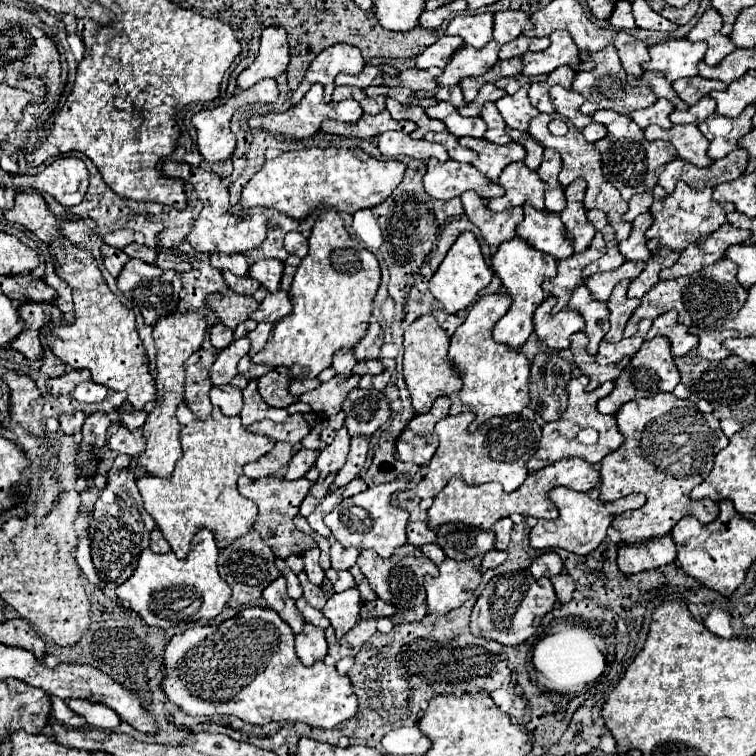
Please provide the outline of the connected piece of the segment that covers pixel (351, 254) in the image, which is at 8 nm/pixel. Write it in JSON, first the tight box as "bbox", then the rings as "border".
{"bbox":[251,210,381,380],"border":[[[323,210],[309,236],[309,254],[301,260],[301,266],[297,268],[297,274],[289,290],[293,312],[273,326],[273,334],[267,340],[265,348],[257,352],[251,358],[251,362],[267,364],[267,366],[287,366],[291,380],[317,378],[319,372],[331,366],[331,358],[337,350],[353,348],[367,332],[371,302],[375,298],[379,280],[381,280],[381,272],[379,272],[377,258],[347,234],[343,220],[335,210]]]}

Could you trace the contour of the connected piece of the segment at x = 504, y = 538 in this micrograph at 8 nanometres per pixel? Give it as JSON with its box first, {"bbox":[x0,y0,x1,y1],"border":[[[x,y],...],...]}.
{"bbox":[493,518,513,550],"border":[[[503,518],[503,520],[495,522],[495,526],[493,526],[493,532],[495,532],[495,548],[499,548],[499,550],[505,550],[507,548],[511,528],[513,528],[511,518]]]}

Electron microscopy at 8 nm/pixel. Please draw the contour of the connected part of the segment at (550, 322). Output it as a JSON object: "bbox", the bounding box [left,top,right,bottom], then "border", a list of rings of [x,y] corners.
{"bbox":[533,298,583,350],"border":[[[547,298],[533,314],[535,336],[551,350],[565,350],[569,348],[569,336],[583,330],[583,318],[573,310],[561,310],[551,316],[551,308],[555,306],[555,298]]]}

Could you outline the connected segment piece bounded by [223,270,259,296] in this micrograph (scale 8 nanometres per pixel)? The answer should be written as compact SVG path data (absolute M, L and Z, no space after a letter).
M223 270L223 278L225 278L225 282L227 282L227 286L229 286L231 290L235 290L235 292L239 292L239 294L245 294L245 296L255 294L255 290L259 288L259 282L253 280L253 278L249 278L249 276L237 278L237 276L233 276L231 272Z

